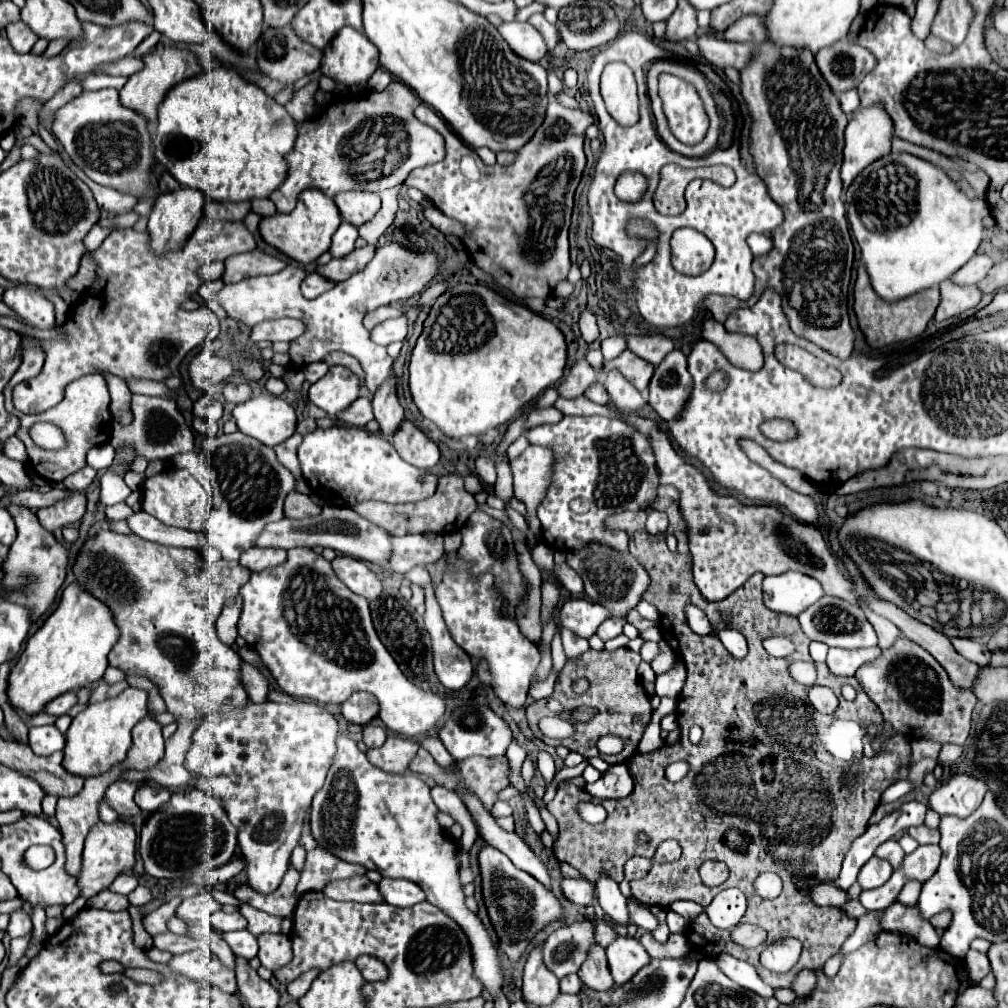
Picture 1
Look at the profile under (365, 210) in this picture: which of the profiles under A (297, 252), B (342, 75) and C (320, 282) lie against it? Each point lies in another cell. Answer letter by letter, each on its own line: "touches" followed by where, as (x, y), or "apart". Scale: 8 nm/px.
A: touches (337, 208)
B: apart
C: apart

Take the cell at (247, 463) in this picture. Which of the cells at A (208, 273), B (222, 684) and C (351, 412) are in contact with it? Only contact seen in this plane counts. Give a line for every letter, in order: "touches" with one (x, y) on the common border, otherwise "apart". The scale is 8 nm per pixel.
A: apart
B: touches (230, 560)
C: apart

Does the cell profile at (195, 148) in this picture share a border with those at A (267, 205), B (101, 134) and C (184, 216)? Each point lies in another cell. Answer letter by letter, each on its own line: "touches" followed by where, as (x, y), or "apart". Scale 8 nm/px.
A: touches (260, 197)
B: touches (152, 147)
C: touches (194, 188)

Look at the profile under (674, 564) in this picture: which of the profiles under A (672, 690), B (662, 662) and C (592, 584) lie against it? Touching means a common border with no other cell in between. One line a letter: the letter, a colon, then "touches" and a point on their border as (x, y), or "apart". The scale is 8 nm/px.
A: touches (686, 674)
B: touches (670, 647)
C: touches (643, 569)

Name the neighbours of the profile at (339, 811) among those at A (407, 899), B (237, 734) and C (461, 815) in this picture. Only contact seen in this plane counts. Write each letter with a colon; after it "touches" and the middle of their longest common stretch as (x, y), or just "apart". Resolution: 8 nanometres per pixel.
A: touches (409, 879)
B: touches (327, 770)
C: touches (433, 799)

